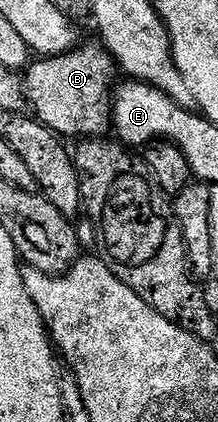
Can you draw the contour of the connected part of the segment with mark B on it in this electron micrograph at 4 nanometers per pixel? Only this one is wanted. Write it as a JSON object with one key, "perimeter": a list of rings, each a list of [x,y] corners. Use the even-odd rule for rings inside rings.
{"perimeter":[[[79,44],[66,54],[35,61],[24,74],[24,102],[38,122],[51,134],[67,138],[90,140],[112,120],[112,87],[116,63],[101,44]]]}

